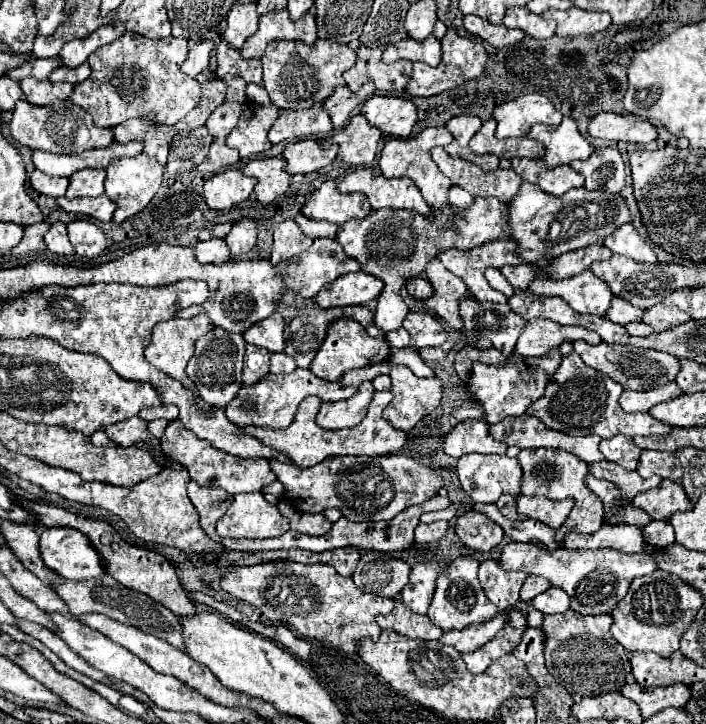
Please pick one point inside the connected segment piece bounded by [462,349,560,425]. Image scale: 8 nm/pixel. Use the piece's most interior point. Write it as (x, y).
(507, 391)

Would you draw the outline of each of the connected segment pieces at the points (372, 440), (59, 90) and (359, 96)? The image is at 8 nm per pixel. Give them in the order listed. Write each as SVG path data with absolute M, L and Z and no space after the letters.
M376 391L374 399L370 401L368 413L358 423L358 427L328 431L316 423L316 413L318 413L318 407L322 401L318 397L306 397L306 399L302 399L302 403L294 415L294 421L290 423L290 427L286 431L270 431L270 429L254 429L252 431L250 427L246 427L244 433L250 433L250 435L262 439L262 443L284 453L298 467L312 467L312 465L318 465L320 461L324 461L326 457L336 457L336 455L368 455L368 457L392 455L404 447L406 433L402 433L400 429L394 429L390 423L386 423L382 419L382 409L390 401L392 401L390 391Z
M22 79L20 89L26 95L26 101L30 105L54 105L56 101L66 101L74 87L68 83L52 83L52 81L34 81L34 79Z
M338 87L326 101L324 107L332 119L334 129L342 129L348 121L348 117L356 111L356 107L368 97L366 89L360 89L358 93L352 93L348 87Z

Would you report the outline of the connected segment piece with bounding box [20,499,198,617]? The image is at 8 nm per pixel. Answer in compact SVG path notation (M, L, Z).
M20 499L20 503L24 507L28 507L30 511L38 513L40 517L40 525L44 527L74 527L82 533L88 535L88 539L92 541L92 545L98 549L98 553L102 553L102 559L108 563L106 569L108 573L120 581L122 585L134 589L134 591L142 591L146 593L150 599L166 605L170 611L174 611L178 617L190 617L194 613L198 613L196 605L188 599L186 591L182 589L178 577L176 577L176 571L174 567L156 551L148 551L148 549L142 549L142 547L136 547L136 545L130 545L126 541L120 539L120 535L108 525L108 523L102 523L102 521L94 521L94 519L84 519L80 515L74 515L74 513L68 513L60 507L50 507L50 505L40 505L40 503L30 503L26 499Z

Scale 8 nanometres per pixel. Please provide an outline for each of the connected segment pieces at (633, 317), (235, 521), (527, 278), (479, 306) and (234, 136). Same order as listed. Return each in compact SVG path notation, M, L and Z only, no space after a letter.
M614 297L610 309L606 311L606 317L618 325L628 325L632 321L640 321L642 313L644 311L634 307L630 301L624 301L622 297Z
M240 493L236 495L234 503L226 511L226 517L218 521L216 531L222 537L252 537L252 539L266 539L266 537L280 537L290 529L290 521L278 513L276 505L264 501L262 493Z
M528 263L516 265L516 267L504 265L500 271L502 271L502 275L510 281L510 285L512 285L514 289L528 289L528 283L536 277L534 269L532 269Z
M462 301L462 333L468 337L490 337L494 349L504 355L512 353L520 333L526 329L526 319L510 309L508 303L482 303L482 301Z
M254 105L252 109L248 109L238 125L230 131L230 135L226 137L226 145L238 149L242 159L248 157L256 157L264 151L268 151L272 147L272 143L268 141L268 129L272 127L272 123L278 117L278 107L270 105L270 107L260 107Z

